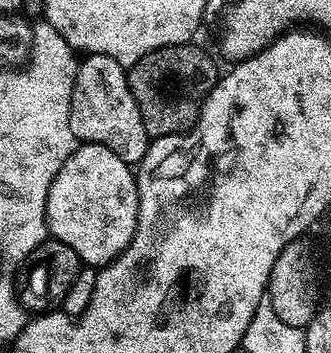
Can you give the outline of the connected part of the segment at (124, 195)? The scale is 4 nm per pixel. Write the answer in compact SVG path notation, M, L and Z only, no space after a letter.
M85 142L76 145L75 151L61 164L61 172L53 180L49 188L47 200L47 229L50 237L61 244L69 244L73 252L77 252L80 263L87 262L94 268L102 268L112 262L133 240L137 224L137 208L139 207L139 184L136 175L131 174L132 167L117 152L109 152L101 144Z

